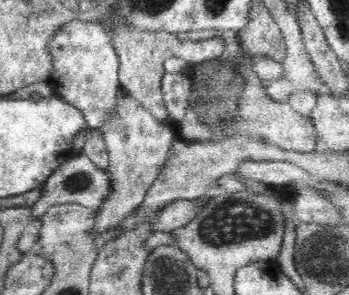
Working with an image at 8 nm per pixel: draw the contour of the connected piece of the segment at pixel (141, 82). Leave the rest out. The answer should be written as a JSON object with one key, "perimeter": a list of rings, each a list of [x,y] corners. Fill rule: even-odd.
{"perimeter":[[[111,18],[110,21],[112,21],[110,27],[114,31],[111,39],[119,60],[118,81],[121,90],[133,100],[137,100],[141,107],[144,107],[157,121],[163,123],[169,119],[169,112],[167,112],[162,93],[162,80],[166,75],[167,59],[179,57],[192,66],[219,58],[227,52],[220,37],[199,42],[181,41],[174,33],[146,32],[137,30],[135,26],[125,24],[125,22],[119,24],[119,22],[115,22],[115,18]]]}

